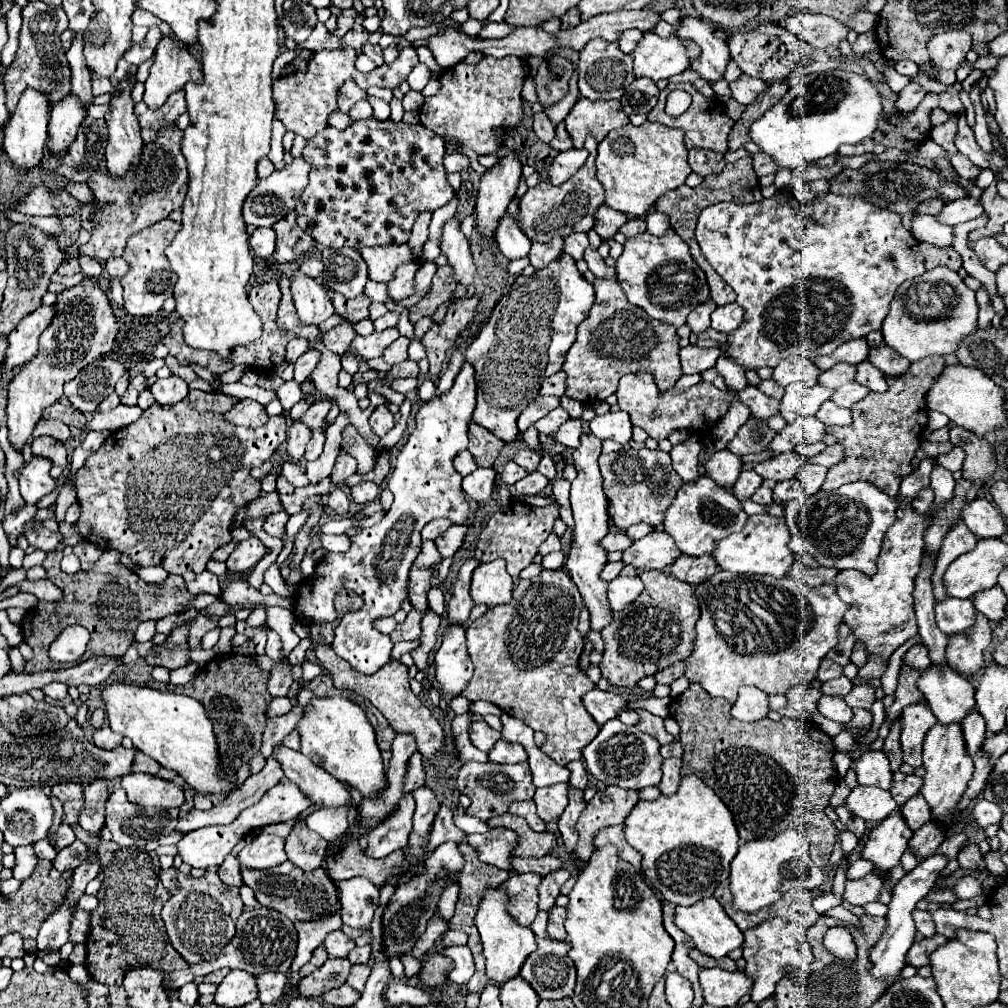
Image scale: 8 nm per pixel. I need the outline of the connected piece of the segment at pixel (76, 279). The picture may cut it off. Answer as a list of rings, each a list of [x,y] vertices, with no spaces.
[[[78,273],[72,277],[60,276],[60,274],[52,274],[50,282],[58,282],[58,284],[63,284],[67,287],[71,287],[79,284],[80,282],[84,282],[84,280],[87,280],[88,278],[88,276],[82,273]]]

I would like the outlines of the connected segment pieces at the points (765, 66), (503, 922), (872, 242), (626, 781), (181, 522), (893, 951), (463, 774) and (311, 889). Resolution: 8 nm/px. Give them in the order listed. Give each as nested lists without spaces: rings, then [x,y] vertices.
[[[764,22],[750,32],[734,32],[728,36],[726,42],[730,48],[730,58],[740,66],[740,70],[746,76],[764,80],[766,84],[774,84],[776,80],[784,80],[786,76],[790,76],[796,64],[804,62],[810,52],[810,48],[802,40],[798,40],[798,36],[772,22]]]
[[[496,888],[494,892],[486,892],[486,900],[476,914],[476,926],[484,942],[484,956],[486,956],[486,976],[496,984],[504,984],[510,978],[518,976],[524,960],[536,950],[536,936],[530,928],[514,924],[510,916],[506,916],[506,892]]]
[[[782,188],[774,198],[764,198],[762,202],[754,202],[754,204],[730,204],[730,202],[720,202],[714,206],[708,206],[700,216],[698,216],[698,226],[696,226],[696,240],[698,246],[702,250],[702,254],[706,256],[706,260],[710,262],[710,266],[724,278],[724,282],[736,292],[736,304],[740,304],[744,308],[744,322],[728,334],[728,344],[722,356],[732,358],[734,362],[738,362],[744,370],[758,370],[764,366],[774,368],[782,358],[788,356],[804,356],[814,360],[820,354],[832,354],[840,344],[844,344],[846,340],[852,338],[864,338],[866,334],[880,330],[882,320],[888,316],[890,312],[890,302],[894,298],[896,288],[908,280],[908,278],[916,278],[922,276],[926,272],[924,268],[924,256],[918,250],[918,242],[914,240],[914,236],[902,226],[900,216],[896,212],[890,210],[882,210],[876,208],[872,204],[868,204],[866,200],[862,200],[860,196],[838,196],[832,192],[826,194],[816,194],[814,200],[810,202],[800,202],[792,190]]]
[[[610,720],[600,728],[598,736],[582,750],[582,762],[588,774],[602,780],[606,786],[614,784],[626,790],[642,790],[646,786],[656,786],[662,778],[660,744],[636,726],[626,726],[620,720]]]
[[[190,390],[190,394],[186,396],[186,400],[172,404],[172,406],[162,406],[162,404],[152,404],[148,410],[142,412],[142,416],[132,422],[126,428],[116,430],[114,434],[110,434],[104,444],[92,452],[84,466],[78,470],[76,474],[76,486],[78,486],[78,504],[80,504],[80,518],[76,522],[76,530],[92,544],[104,548],[104,550],[118,550],[122,554],[128,554],[138,566],[162,566],[164,570],[168,570],[170,574],[184,574],[186,570],[192,570],[194,574],[204,572],[206,562],[210,560],[212,552],[224,544],[230,542],[230,524],[232,524],[232,516],[236,512],[238,506],[246,504],[248,500],[254,500],[260,496],[260,482],[254,480],[250,476],[250,468],[260,466],[262,462],[270,460],[272,452],[276,450],[286,440],[287,423],[286,416],[270,416],[268,422],[260,428],[244,428],[244,426],[232,426],[224,420],[224,410],[220,408],[232,408],[238,402],[238,398],[228,396],[228,394],[220,394],[220,392],[202,392],[202,390]]]
[[[934,854],[934,856],[926,858],[926,860],[922,860],[912,872],[908,872],[894,886],[894,896],[892,896],[892,902],[888,904],[890,910],[888,910],[888,916],[886,916],[886,922],[888,924],[886,924],[880,940],[870,950],[870,962],[872,962],[870,974],[874,978],[884,980],[888,986],[894,984],[900,978],[900,970],[906,964],[906,954],[908,954],[910,946],[914,944],[916,928],[914,928],[914,920],[912,920],[912,910],[928,894],[928,890],[934,886],[934,882],[940,878],[940,872],[946,868],[946,864],[948,864],[948,858],[944,854]]]
[[[466,762],[458,772],[458,790],[466,794],[472,804],[466,814],[476,816],[480,820],[490,820],[494,816],[502,816],[508,812],[508,806],[518,800],[530,800],[534,796],[534,784],[530,776],[530,768],[526,762],[518,764],[480,764],[480,762]]]
[[[290,860],[266,868],[266,870],[252,870],[252,868],[240,868],[242,880],[246,886],[250,886],[256,894],[256,900],[272,910],[278,910],[286,914],[292,922],[296,920],[314,920],[314,916],[326,916],[326,912],[334,912],[334,908],[340,908],[338,902],[338,890],[334,884],[330,884],[330,878],[322,868],[314,872],[302,872],[300,868],[294,868]]]

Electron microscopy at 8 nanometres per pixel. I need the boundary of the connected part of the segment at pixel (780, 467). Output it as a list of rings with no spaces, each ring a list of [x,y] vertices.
[[[788,452],[782,456],[776,456],[772,460],[760,462],[754,466],[754,470],[762,476],[762,478],[774,478],[776,482],[780,480],[788,480],[794,478],[798,468],[804,464],[804,460],[796,454],[796,452]]]

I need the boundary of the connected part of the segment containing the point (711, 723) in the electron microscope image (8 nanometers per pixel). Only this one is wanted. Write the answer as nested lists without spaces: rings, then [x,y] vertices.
[[[690,684],[684,694],[670,702],[670,716],[680,724],[682,730],[680,742],[684,748],[684,760],[680,774],[696,774],[720,796],[720,800],[734,816],[740,842],[770,838],[786,828],[794,828],[810,836],[812,860],[820,868],[828,866],[828,858],[838,834],[834,822],[824,814],[828,800],[836,788],[834,782],[838,782],[838,774],[832,764],[832,756],[836,752],[832,736],[820,730],[814,722],[798,718],[782,718],[780,722],[774,722],[770,718],[762,718],[758,722],[736,720],[734,716],[730,716],[730,702],[722,698],[712,698],[700,684]]]

